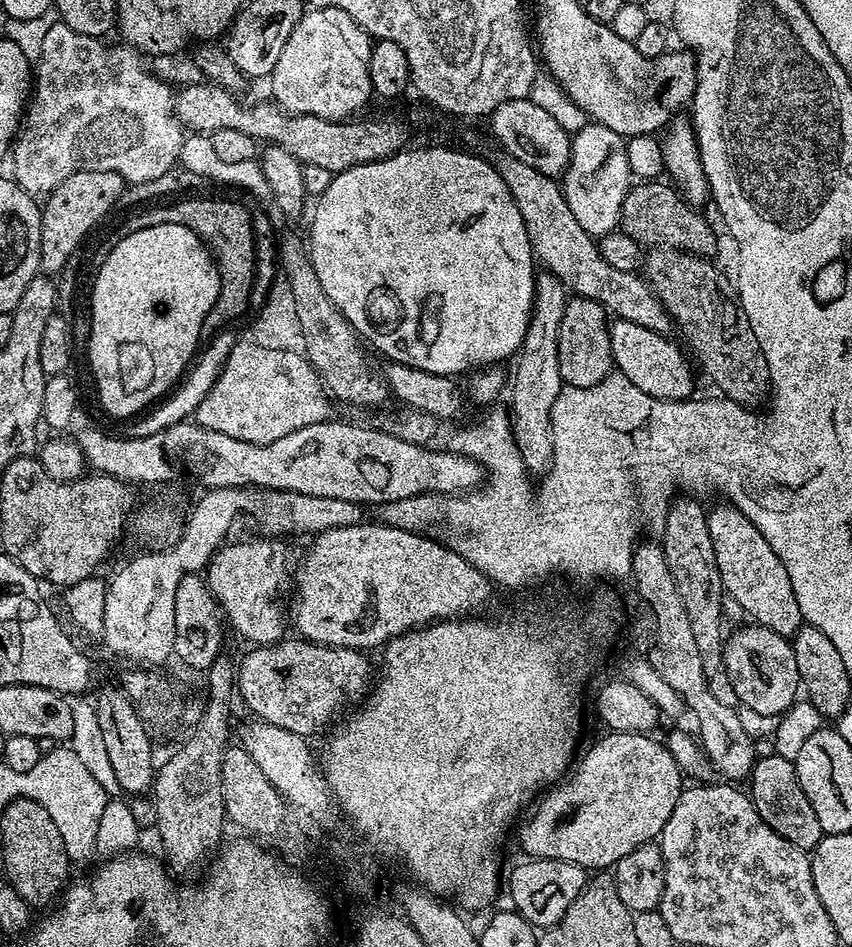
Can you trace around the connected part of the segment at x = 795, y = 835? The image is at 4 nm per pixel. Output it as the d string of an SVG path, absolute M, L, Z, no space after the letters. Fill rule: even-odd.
M775 754L761 755L752 768L751 784L752 805L758 810L762 822L766 822L766 826L770 826L774 834L782 834L786 842L798 846L803 852L811 853L825 834L806 793L802 791L802 786L798 786L795 763Z

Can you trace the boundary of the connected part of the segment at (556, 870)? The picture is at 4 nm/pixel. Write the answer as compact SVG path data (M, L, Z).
M528 858L512 872L512 877L507 877L506 892L512 895L511 907L519 912L522 918L526 918L537 929L543 930L552 924L557 924L570 910L570 902L578 898L578 894L588 883L589 873L582 866L574 862L562 862L561 860L538 860Z

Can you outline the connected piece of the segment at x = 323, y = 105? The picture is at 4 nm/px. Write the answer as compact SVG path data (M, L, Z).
M314 8L316 16L309 16L305 12L304 17L298 22L298 26L294 26L294 34L290 34L286 47L282 49L282 55L278 58L278 66L274 66L270 77L272 83L271 99L279 104L285 112L293 112L295 116L317 116L318 118L326 118L328 120L347 120L355 117L368 104L368 99L373 99L372 83L370 82L370 70L364 72L364 60L370 62L370 54L374 43L373 37L362 30L362 26L358 26L358 22L354 22L354 18L350 18L350 14L346 14L346 10L337 10L337 12L325 12L323 8Z

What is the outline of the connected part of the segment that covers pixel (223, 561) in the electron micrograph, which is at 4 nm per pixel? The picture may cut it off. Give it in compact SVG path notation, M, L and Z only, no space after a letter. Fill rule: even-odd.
M280 538L236 540L217 548L206 569L206 583L227 623L252 646L285 639L286 601L290 596L290 564Z

